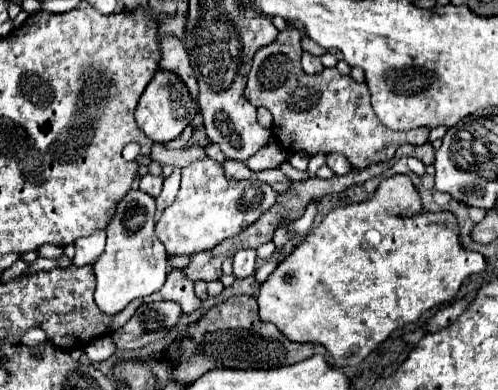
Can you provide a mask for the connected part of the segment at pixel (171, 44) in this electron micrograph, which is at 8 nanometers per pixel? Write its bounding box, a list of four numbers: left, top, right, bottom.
[160,36,198,102]

